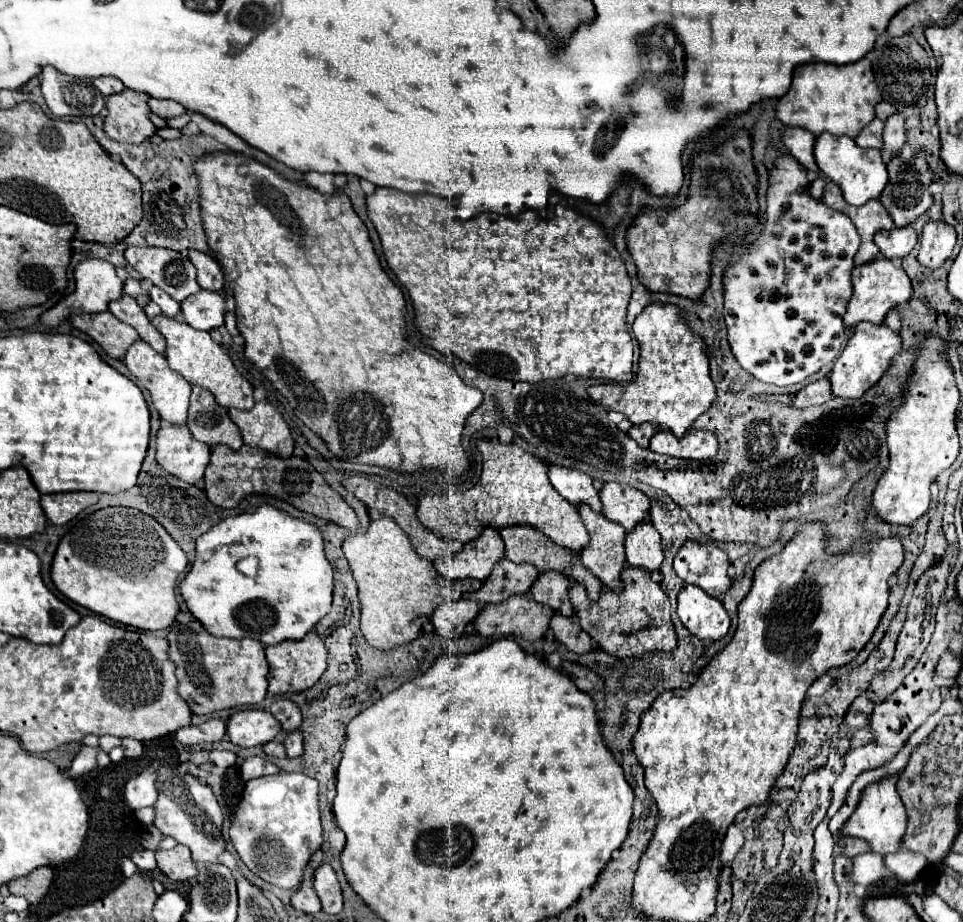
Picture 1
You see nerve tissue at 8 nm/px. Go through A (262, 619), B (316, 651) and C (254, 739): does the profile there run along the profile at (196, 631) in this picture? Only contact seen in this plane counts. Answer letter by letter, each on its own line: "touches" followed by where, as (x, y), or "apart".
A: touches (228, 637)
B: touches (268, 670)
C: touches (246, 707)

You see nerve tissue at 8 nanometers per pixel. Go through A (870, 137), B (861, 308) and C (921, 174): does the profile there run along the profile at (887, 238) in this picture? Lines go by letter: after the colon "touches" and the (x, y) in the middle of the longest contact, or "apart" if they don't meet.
A: apart
B: touches (887, 258)
C: touches (903, 226)

